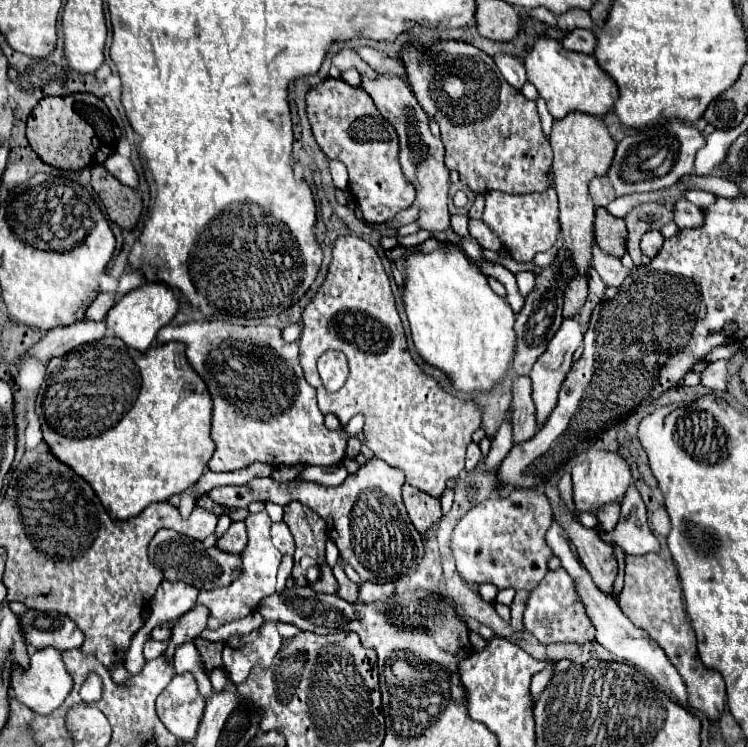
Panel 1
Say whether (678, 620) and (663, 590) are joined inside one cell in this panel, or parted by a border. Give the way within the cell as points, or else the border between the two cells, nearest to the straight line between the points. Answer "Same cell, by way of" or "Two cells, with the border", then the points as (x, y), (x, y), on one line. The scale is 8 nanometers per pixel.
Same cell, by way of (674, 603)

